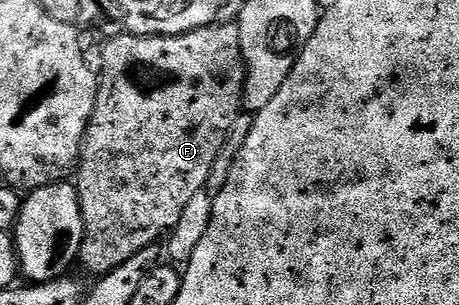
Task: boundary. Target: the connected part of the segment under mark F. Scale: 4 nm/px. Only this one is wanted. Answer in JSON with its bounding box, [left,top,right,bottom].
[74,22,246,276]

